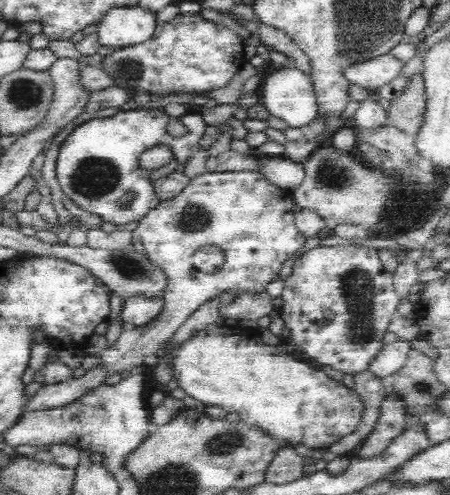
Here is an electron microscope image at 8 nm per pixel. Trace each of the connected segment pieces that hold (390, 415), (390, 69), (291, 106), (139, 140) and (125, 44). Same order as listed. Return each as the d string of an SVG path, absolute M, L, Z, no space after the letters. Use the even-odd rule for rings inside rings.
M393 393L384 400L381 409L382 414L380 420L376 422L374 431L358 447L355 454L356 459L360 461L374 461L384 457L394 440L397 440L405 430L404 422L407 416L403 412L403 405Z
M384 53L371 59L347 64L341 68L341 75L346 83L377 90L394 80L400 74L401 68L401 62Z
M296 68L278 70L269 75L259 88L258 94L259 103L264 106L265 111L272 118L284 122L288 129L302 128L310 124L319 114L319 103L314 92L314 84L308 75Z
M132 109L119 111L113 116L106 116L101 119L90 119L85 123L77 124L75 129L61 142L56 158L56 178L63 194L73 200L80 208L96 214L104 223L115 225L128 224L128 222L139 221L152 207L156 206L160 199L156 194L154 182L166 176L176 169L177 165L186 164L188 160L197 152L202 134L208 124L200 114L186 114L179 117L180 122L188 129L188 134L182 137L174 137L166 131L166 126L172 118L163 109ZM158 144L166 144L172 150L172 158L166 165L152 170L146 170L139 166L138 157L144 150Z
M138 6L113 9L98 25L98 42L103 48L116 52L146 42L154 36L156 26L156 14Z

